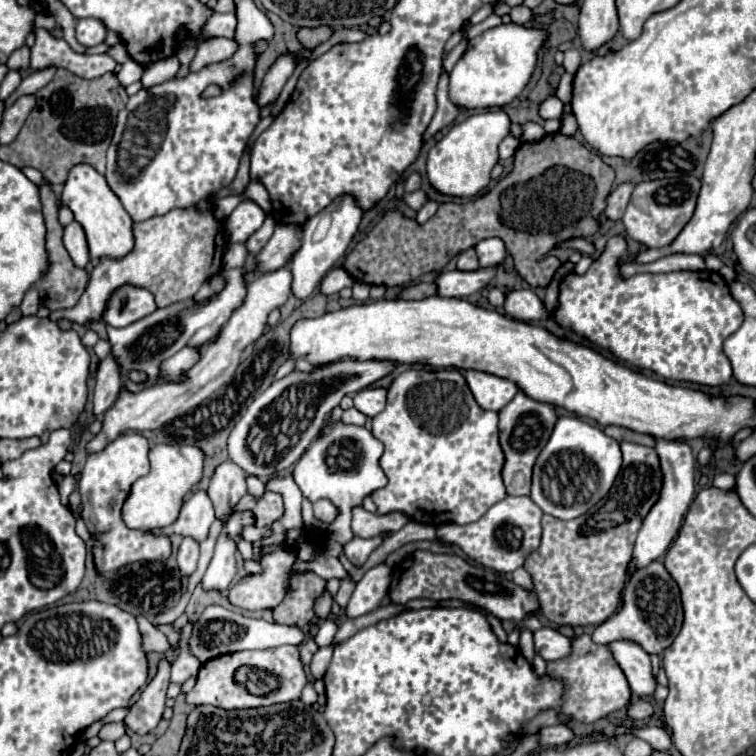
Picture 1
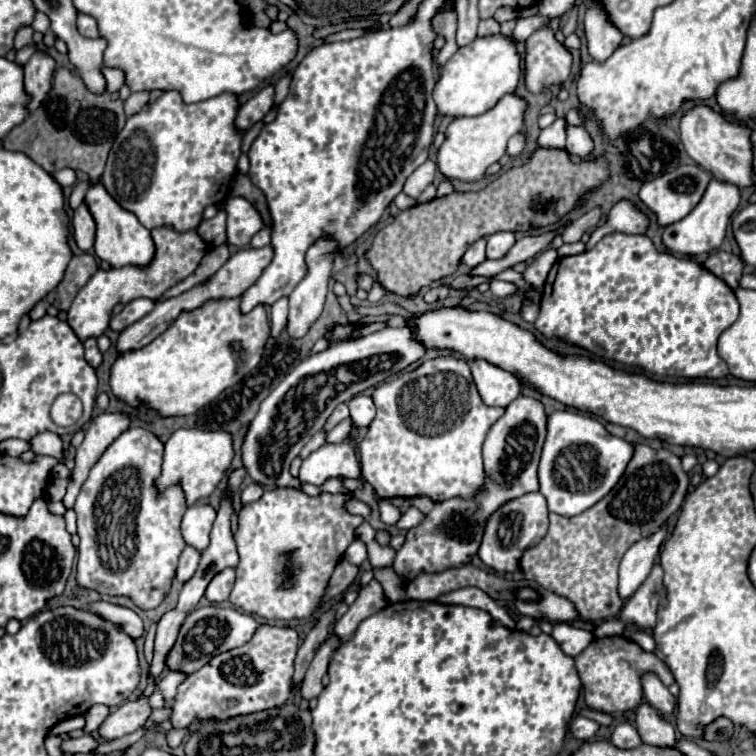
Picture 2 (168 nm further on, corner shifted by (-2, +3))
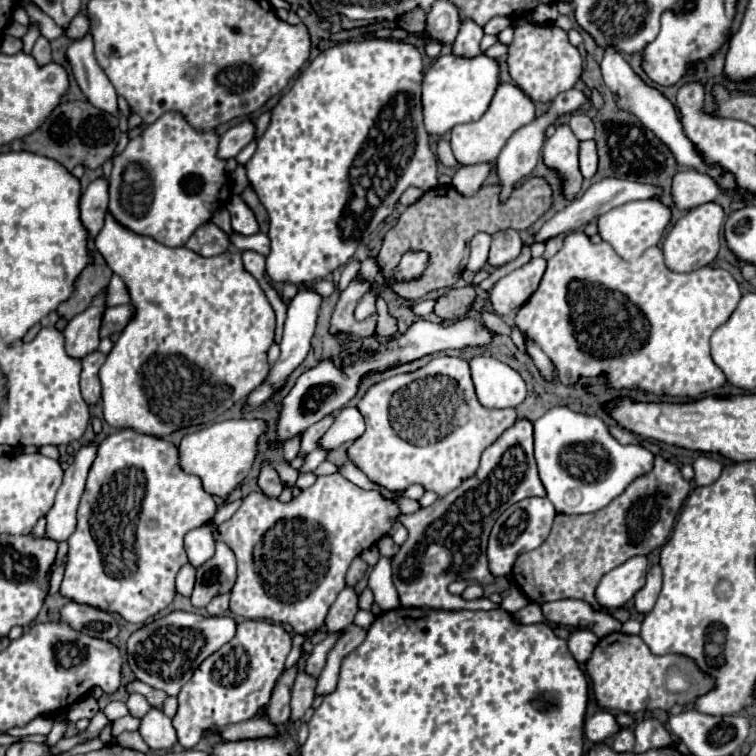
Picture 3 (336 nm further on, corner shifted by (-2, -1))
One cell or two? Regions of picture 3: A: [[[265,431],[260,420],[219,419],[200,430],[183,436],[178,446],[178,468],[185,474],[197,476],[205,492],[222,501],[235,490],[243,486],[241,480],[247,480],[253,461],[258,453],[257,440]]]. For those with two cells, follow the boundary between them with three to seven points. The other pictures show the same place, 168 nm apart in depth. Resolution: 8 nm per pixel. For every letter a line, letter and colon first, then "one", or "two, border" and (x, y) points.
A: one

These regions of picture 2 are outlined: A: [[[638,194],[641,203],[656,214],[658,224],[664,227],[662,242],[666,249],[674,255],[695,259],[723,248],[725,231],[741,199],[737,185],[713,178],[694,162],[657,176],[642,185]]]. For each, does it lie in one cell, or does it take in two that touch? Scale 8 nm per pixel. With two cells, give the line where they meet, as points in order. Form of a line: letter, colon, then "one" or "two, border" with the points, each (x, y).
A: two, border (712, 177), (698, 202), (682, 218), (664, 227)

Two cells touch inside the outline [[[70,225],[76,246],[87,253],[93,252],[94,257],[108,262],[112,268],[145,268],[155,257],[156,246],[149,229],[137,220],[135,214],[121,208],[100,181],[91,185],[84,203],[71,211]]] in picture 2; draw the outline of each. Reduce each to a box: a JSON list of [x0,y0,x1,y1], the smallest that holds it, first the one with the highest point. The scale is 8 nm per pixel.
[[84,181,156,268],[71,203,96,253]]

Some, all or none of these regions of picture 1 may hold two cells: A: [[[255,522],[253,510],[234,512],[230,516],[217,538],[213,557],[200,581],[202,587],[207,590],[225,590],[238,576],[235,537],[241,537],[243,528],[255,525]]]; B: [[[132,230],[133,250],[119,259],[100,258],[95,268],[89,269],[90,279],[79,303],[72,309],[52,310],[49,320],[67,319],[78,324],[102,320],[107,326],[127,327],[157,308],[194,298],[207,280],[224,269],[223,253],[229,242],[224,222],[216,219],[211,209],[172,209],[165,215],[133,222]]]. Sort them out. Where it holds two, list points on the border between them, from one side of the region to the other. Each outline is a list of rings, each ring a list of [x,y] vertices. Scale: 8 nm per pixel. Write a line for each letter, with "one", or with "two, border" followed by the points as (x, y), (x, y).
A: one
B: two, border (157, 307), (153, 295), (144, 286), (123, 283), (106, 300), (100, 316), (101, 319)

